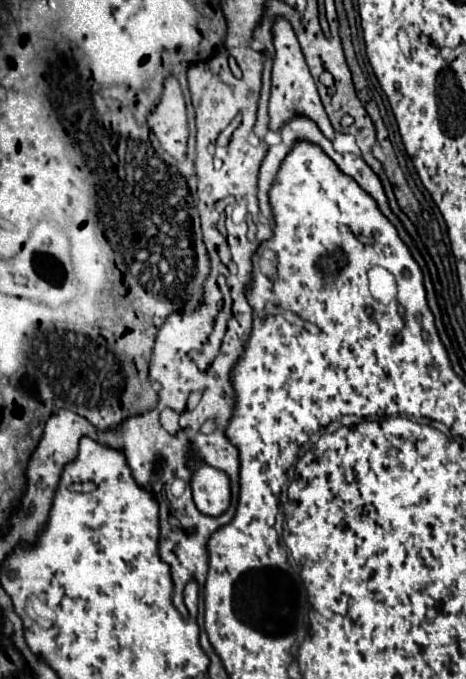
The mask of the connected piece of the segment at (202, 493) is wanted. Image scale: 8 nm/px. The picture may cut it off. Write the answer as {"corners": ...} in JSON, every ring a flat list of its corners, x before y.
{"corners":[[191,457,191,488,196,507,209,517,223,515,231,505,231,481,227,473,203,465]]}

